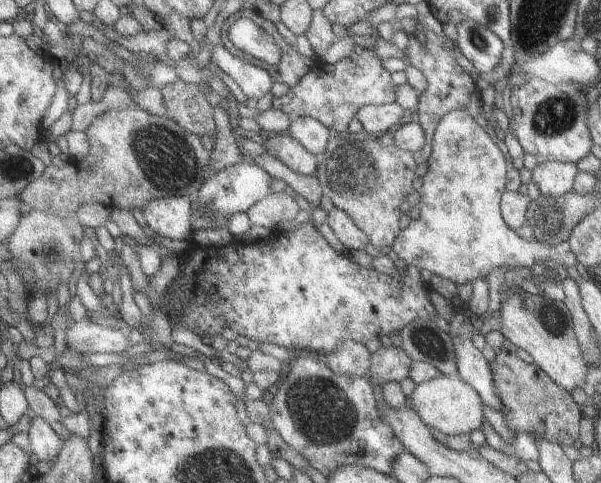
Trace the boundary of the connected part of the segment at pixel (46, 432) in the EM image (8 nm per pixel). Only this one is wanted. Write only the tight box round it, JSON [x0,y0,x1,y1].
[29,416,66,461]

